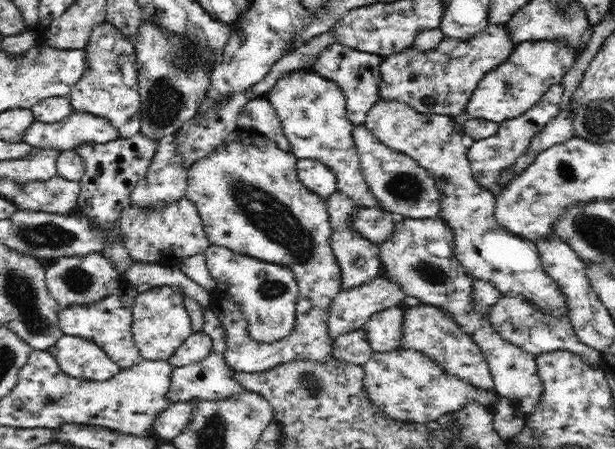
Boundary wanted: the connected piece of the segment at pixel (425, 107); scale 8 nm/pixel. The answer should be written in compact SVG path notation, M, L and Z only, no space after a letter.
M508 23L488 24L467 39L444 36L436 48L421 50L410 46L383 58L380 94L398 99L430 115L464 118L467 102L485 74L504 64L517 48Z

